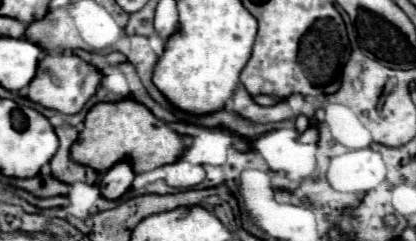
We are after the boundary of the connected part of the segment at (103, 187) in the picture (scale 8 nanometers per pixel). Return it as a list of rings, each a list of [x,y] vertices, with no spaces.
[[[118,162],[106,174],[102,174],[100,184],[98,184],[100,186],[100,194],[106,200],[118,200],[130,188],[132,180],[134,180],[132,166],[128,162]]]

